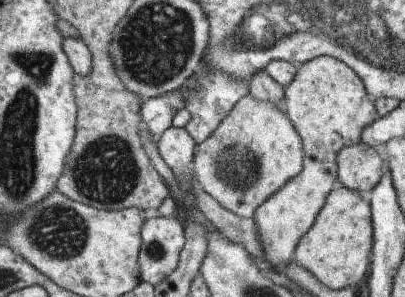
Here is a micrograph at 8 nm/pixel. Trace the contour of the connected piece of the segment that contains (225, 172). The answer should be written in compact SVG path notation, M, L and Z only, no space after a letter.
M249 94L243 97L232 112L216 128L212 136L196 146L196 156L193 162L195 176L221 206L233 214L246 219L253 219L256 210L278 193L290 180L299 176L304 169L304 140L286 110L281 110L272 102L257 100Z

